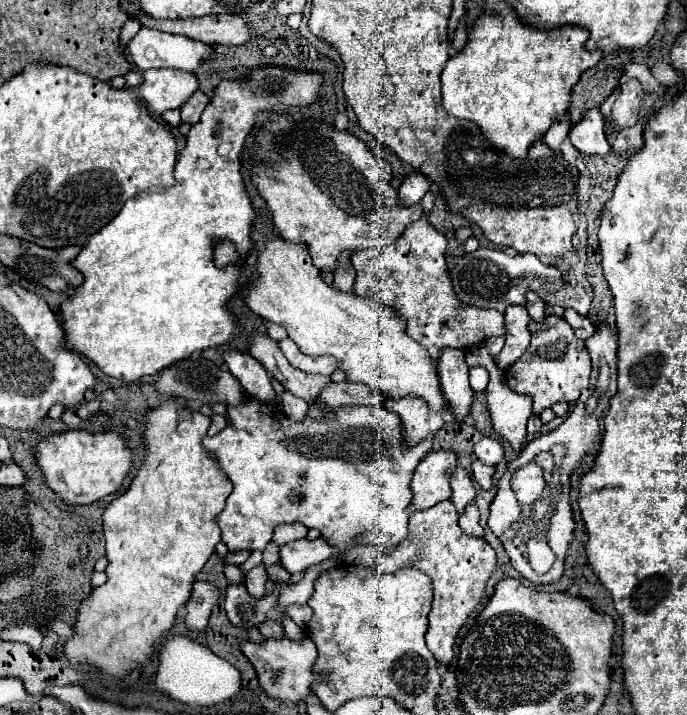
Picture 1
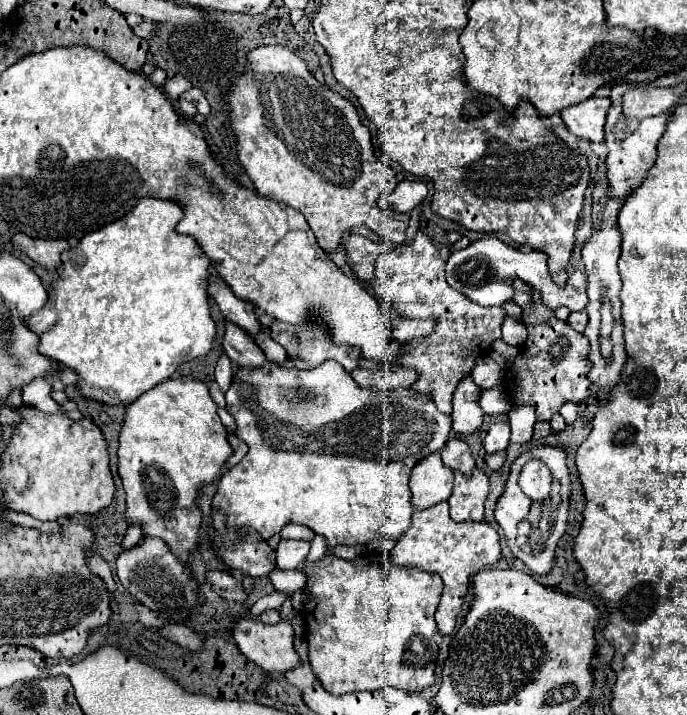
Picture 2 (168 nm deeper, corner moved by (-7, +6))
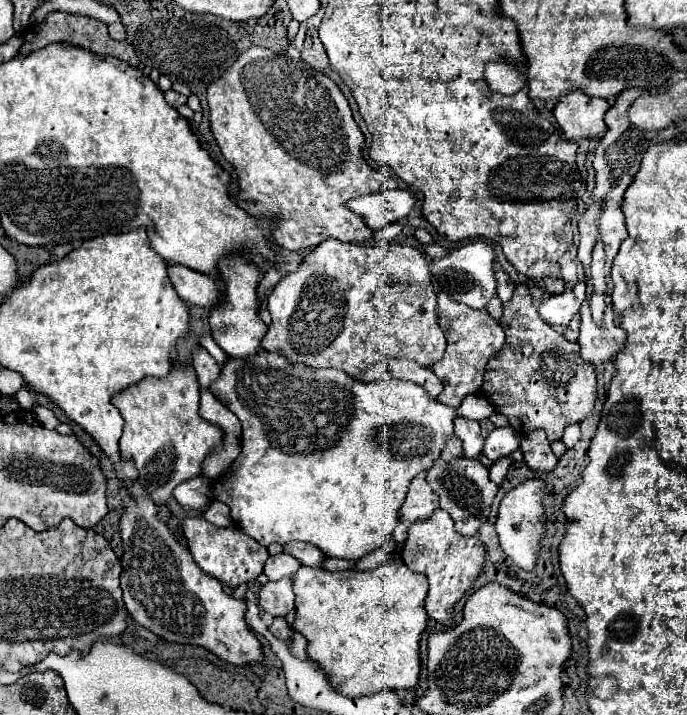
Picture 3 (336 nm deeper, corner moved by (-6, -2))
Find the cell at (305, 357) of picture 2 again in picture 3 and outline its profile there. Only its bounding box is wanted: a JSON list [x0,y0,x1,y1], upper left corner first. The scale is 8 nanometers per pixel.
[262,240,446,378]

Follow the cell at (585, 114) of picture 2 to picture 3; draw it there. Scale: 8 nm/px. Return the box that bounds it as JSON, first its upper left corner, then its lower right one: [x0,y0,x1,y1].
[552,92,608,140]

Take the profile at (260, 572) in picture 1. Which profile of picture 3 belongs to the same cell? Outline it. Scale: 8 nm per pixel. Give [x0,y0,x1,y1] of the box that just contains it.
[270,618,292,640]

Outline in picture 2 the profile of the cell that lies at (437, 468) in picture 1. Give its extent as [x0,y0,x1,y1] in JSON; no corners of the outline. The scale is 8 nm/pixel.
[411,452,453,510]

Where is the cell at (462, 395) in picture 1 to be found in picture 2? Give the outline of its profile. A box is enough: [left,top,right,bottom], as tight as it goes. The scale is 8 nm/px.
[453,376,483,434]

